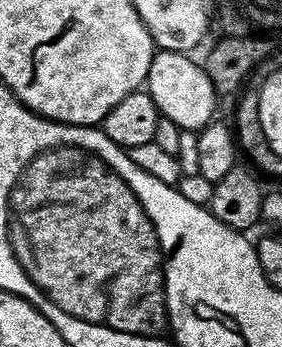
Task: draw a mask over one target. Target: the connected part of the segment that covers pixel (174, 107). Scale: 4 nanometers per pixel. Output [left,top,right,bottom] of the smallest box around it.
[144,51,216,133]

